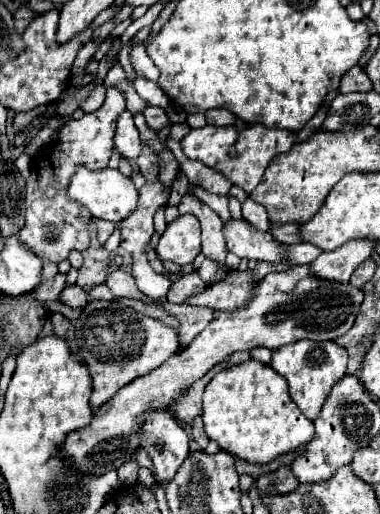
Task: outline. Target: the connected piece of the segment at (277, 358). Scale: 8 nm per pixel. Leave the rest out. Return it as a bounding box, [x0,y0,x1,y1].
[271,339,347,421]

